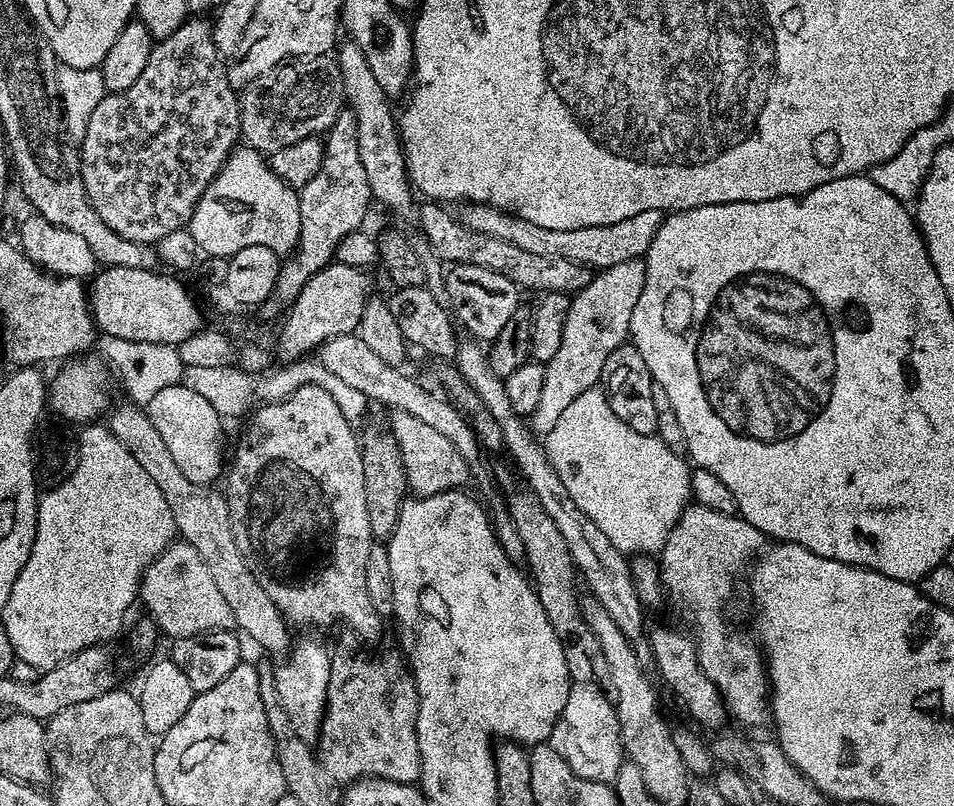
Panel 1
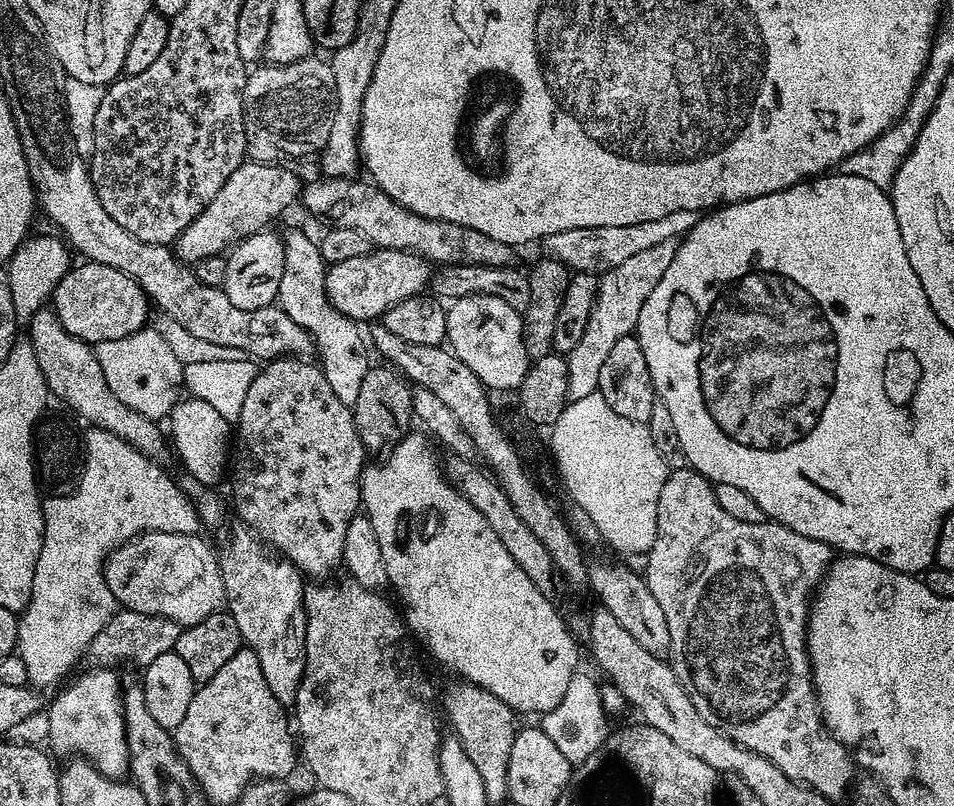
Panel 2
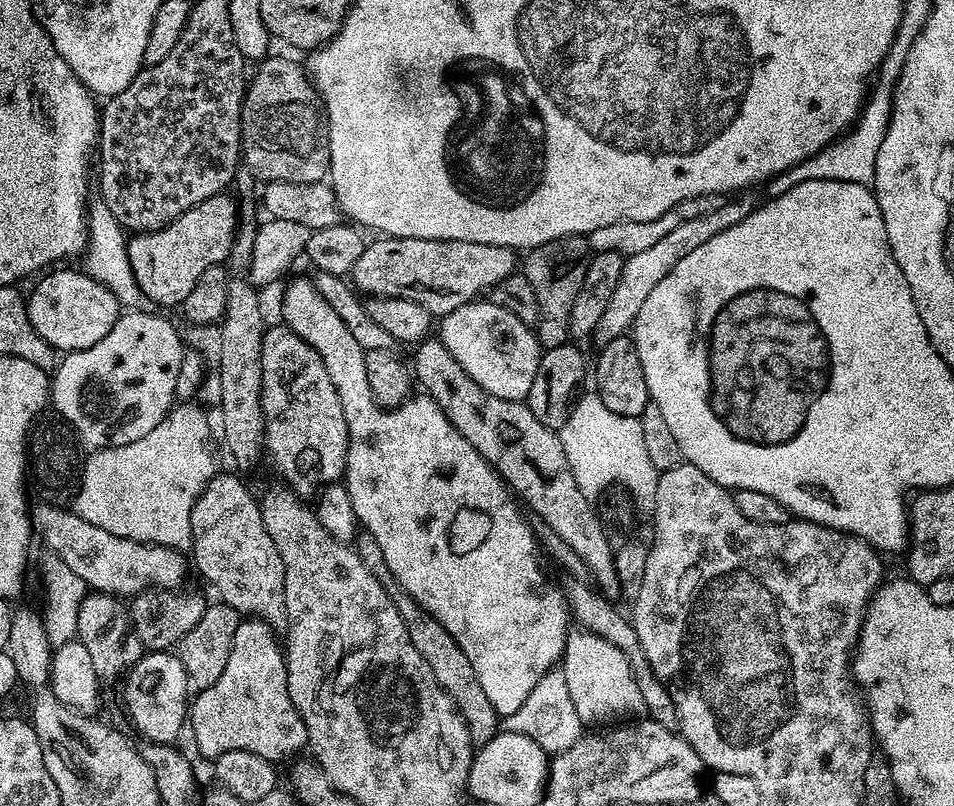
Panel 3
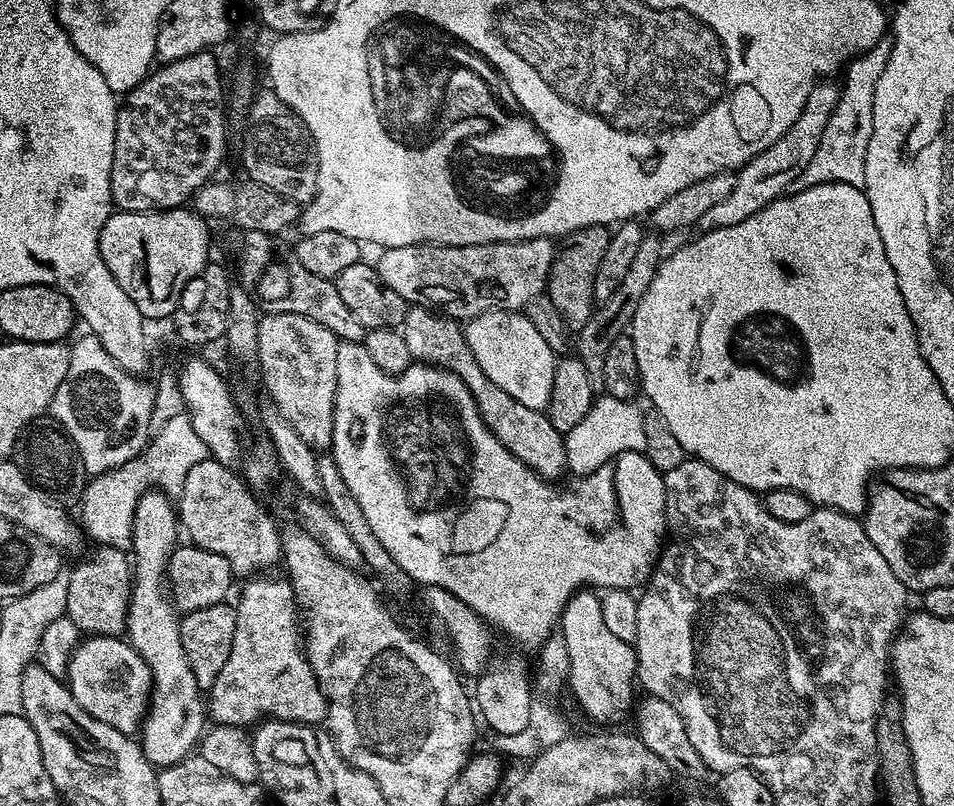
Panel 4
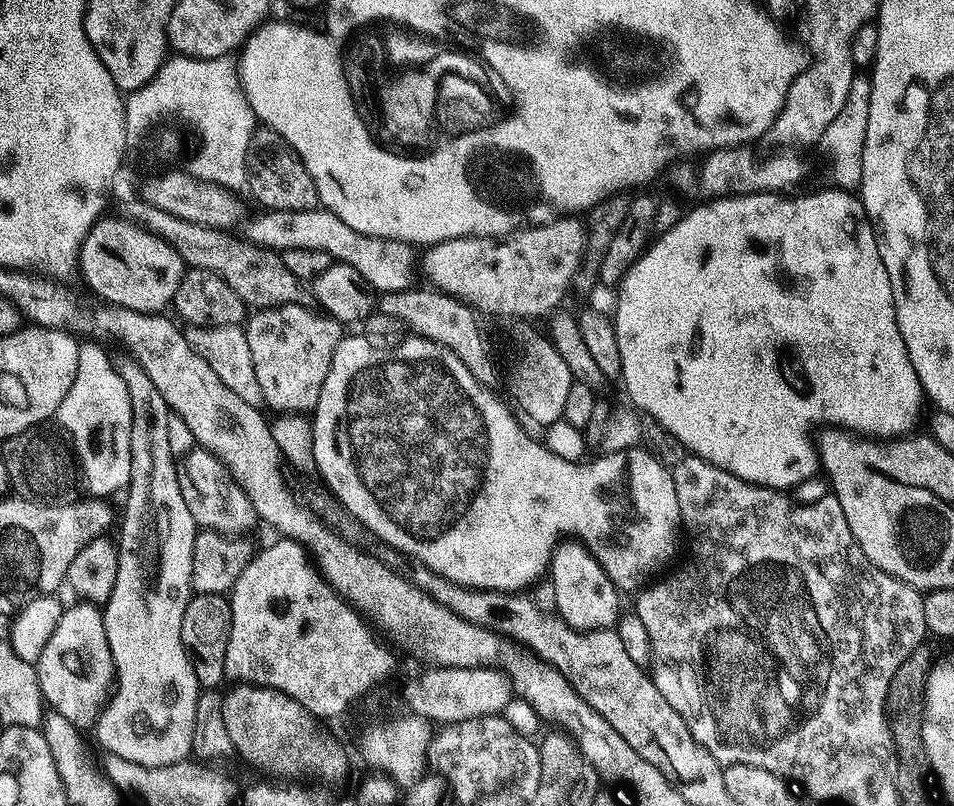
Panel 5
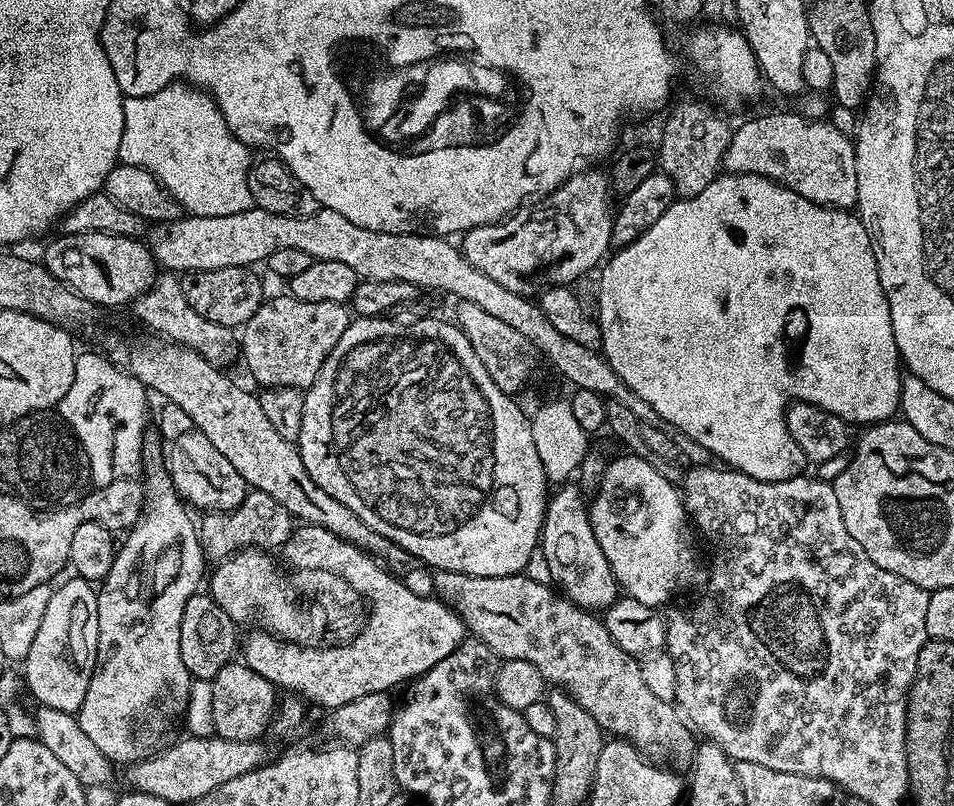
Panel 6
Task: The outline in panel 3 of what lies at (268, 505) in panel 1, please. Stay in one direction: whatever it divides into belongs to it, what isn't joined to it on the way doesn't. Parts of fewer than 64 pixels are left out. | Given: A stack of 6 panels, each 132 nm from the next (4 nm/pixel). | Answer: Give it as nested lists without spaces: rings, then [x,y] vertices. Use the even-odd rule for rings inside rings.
[[[269,327],[262,342],[264,451],[273,470],[284,479],[281,481],[297,496],[308,498],[318,486],[335,484],[344,475],[348,461],[346,414],[318,350],[298,338],[294,330],[279,327]]]

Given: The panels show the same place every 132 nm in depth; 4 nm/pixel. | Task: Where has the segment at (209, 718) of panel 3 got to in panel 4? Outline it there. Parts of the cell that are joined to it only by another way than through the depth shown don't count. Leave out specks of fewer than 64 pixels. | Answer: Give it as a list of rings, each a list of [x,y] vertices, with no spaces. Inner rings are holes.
[[[268,578],[249,579],[240,592],[240,601],[235,601],[234,646],[230,646],[230,658],[226,658],[226,666],[218,673],[218,682],[214,682],[207,693],[207,715],[211,719],[213,716],[217,725],[229,724],[240,729],[247,729],[265,718],[323,725],[328,718],[328,703],[302,647],[302,613],[292,585],[284,578],[264,579]]]

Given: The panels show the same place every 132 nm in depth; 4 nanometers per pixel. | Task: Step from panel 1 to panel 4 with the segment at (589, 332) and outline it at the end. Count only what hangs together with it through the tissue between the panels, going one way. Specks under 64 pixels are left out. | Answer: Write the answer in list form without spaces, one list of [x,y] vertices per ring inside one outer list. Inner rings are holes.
[[[817,82],[810,90],[810,98],[806,98],[806,106],[802,106],[802,114],[792,123],[790,130],[786,130],[786,134],[782,134],[782,138],[778,138],[778,142],[774,142],[766,150],[762,150],[762,154],[758,154],[749,164],[744,165],[735,173],[734,190],[730,190],[730,195],[723,202],[716,203],[707,214],[702,214],[698,225],[700,232],[712,232],[715,228],[738,226],[738,222],[746,222],[746,218],[750,218],[750,214],[758,214],[758,210],[770,206],[770,202],[781,199],[788,192],[790,182],[794,182],[794,178],[798,178],[798,174],[802,174],[802,170],[806,170],[810,158],[814,158],[814,150],[818,150],[818,142],[822,142],[822,130],[826,130],[826,122],[830,122],[830,114],[834,114],[834,106],[838,106],[840,88],[837,85],[824,83],[828,82]]]

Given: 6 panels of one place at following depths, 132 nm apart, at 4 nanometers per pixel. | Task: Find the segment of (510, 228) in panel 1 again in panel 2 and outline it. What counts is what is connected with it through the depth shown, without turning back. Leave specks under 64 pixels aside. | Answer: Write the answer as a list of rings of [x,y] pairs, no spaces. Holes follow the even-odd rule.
[[[674,210],[674,214],[666,214],[666,218],[654,218],[654,222],[638,222],[634,226],[586,226],[578,230],[562,230],[544,237],[543,255],[562,262],[572,272],[603,274],[614,270],[614,266],[622,266],[622,262],[649,246],[662,246],[662,242],[687,236],[697,219],[697,213],[690,210]]]

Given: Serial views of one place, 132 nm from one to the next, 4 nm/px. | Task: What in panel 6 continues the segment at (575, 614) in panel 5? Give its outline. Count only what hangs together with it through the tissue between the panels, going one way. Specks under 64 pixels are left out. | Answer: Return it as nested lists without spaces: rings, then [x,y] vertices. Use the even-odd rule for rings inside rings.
[[[572,482],[561,483],[557,488],[560,489],[555,489],[544,512],[544,529],[538,541],[539,551],[550,565],[552,584],[582,609],[606,610],[618,599],[618,585],[598,538],[594,538],[585,493]]]

